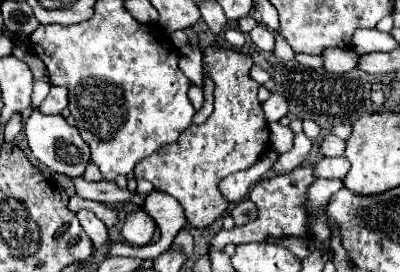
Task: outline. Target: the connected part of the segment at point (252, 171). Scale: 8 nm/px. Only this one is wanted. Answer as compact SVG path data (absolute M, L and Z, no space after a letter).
M270 148L268 156L264 156L254 168L248 168L248 170L242 170L242 172L226 176L226 180L221 180L219 184L224 198L230 203L240 202L248 194L248 190L262 178L262 174L274 166L274 162L278 160L278 156L280 154Z

